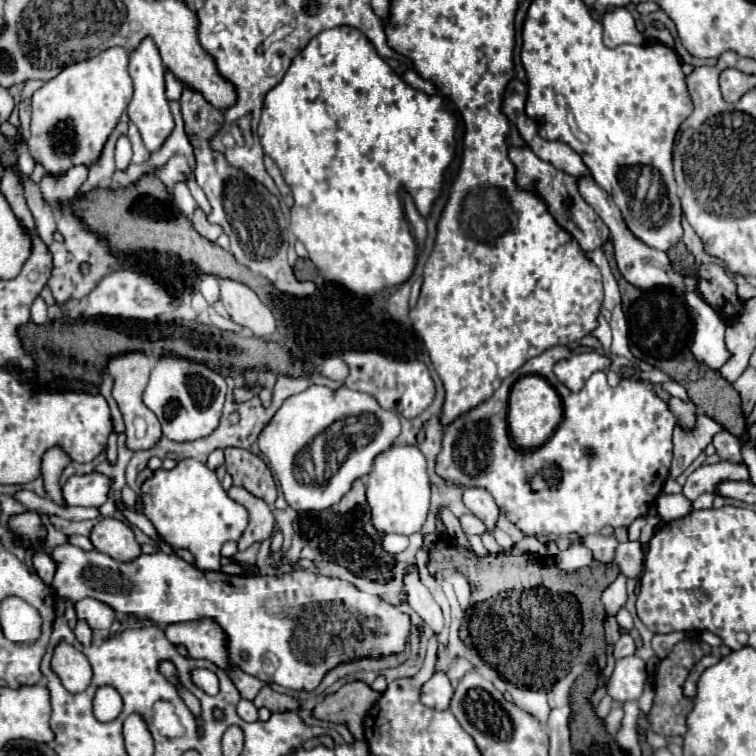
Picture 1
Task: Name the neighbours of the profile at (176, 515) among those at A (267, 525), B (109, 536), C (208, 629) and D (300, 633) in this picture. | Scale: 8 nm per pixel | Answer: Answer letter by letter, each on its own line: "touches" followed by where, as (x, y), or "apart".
A: touches (246, 511)
B: apart
C: apart
D: touches (203, 569)

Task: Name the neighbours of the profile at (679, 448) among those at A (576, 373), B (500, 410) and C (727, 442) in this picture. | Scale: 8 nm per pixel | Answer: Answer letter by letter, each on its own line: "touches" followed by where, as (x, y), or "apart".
A: apart
B: touches (672, 450)
C: touches (715, 433)

